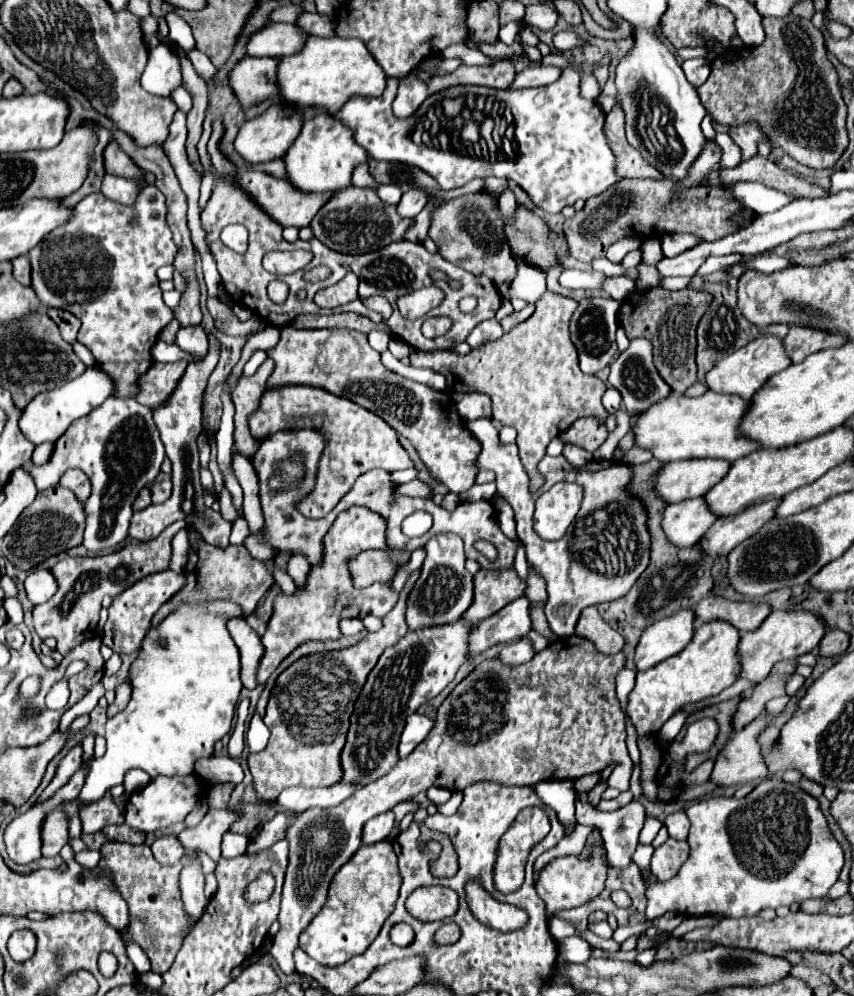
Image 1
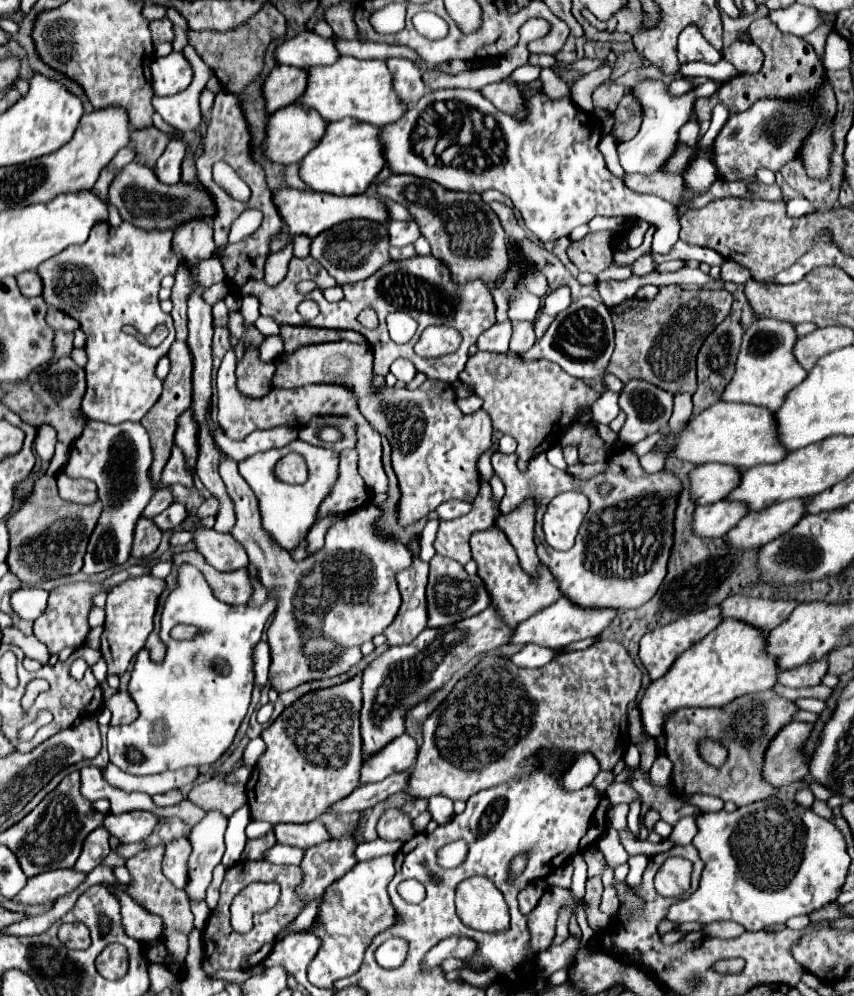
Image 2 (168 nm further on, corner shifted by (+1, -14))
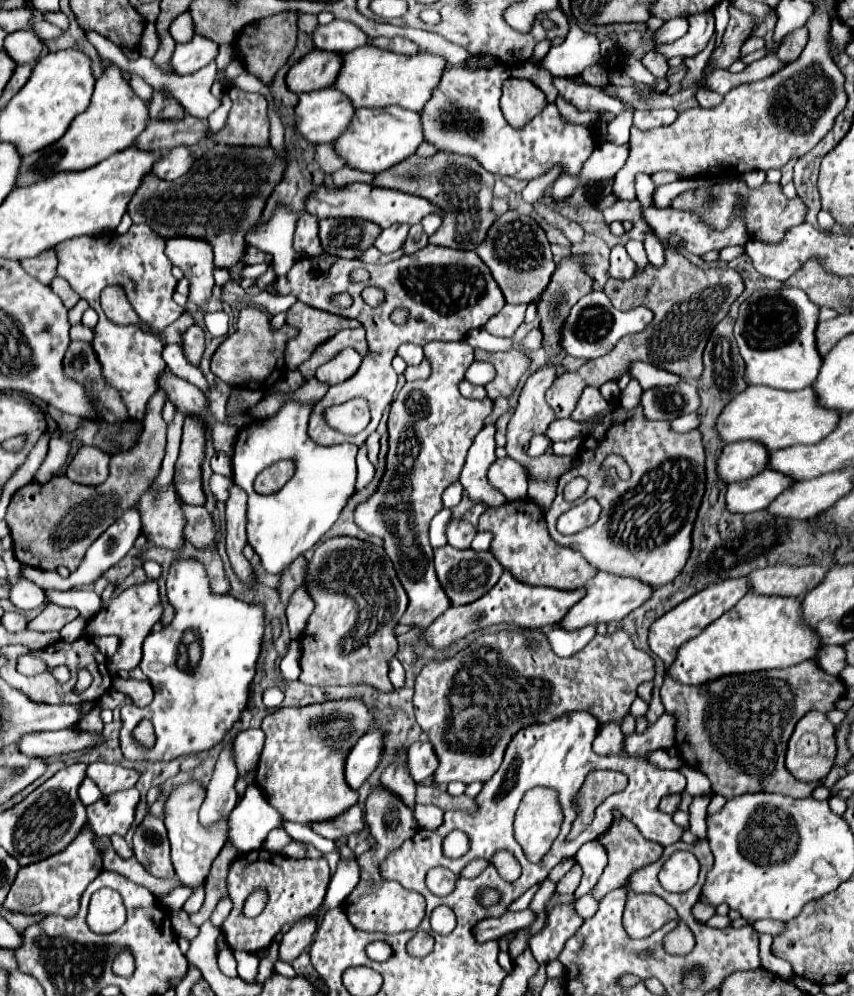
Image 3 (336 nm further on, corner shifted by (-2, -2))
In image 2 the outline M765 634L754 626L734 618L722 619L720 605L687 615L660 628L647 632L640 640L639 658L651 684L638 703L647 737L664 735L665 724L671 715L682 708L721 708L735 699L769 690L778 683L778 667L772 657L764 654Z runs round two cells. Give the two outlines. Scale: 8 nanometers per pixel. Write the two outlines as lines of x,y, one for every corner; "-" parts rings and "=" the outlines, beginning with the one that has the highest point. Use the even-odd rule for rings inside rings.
715,605
647,632
640,640
638,654
641,664
647,671
651,681
661,678
661,676
669,671
669,668
671,668
671,665
673,665
673,662
677,660
680,654
683,654
683,652
692,648
697,642
703,640
716,626
719,626
720,622
722,622
720,605
=
734,618
722,619
719,626
716,626
692,648
680,654
669,671
661,678
652,680
649,688
645,690
643,698
638,703
638,709
646,736
656,739
664,735
666,721
682,708
721,708
735,699
772,688
778,683
779,671
774,659
764,654
764,645
765,634
756,630
754,626

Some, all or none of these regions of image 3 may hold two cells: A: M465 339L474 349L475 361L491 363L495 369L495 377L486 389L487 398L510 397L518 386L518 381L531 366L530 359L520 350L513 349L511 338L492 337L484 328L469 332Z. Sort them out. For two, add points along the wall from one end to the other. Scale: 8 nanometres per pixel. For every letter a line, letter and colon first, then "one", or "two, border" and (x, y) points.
A: two, border (475, 349), (477, 347), (488, 351), (512, 349)

